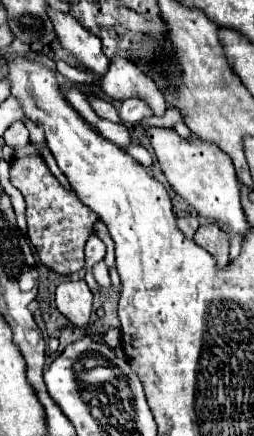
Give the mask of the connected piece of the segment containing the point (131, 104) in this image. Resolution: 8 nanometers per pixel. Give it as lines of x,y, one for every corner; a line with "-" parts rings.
127,99
127,101
123,101
121,111
119,111
119,119
125,125
137,123
143,117
149,117
149,115
153,115
153,113
151,113
151,109
141,99

